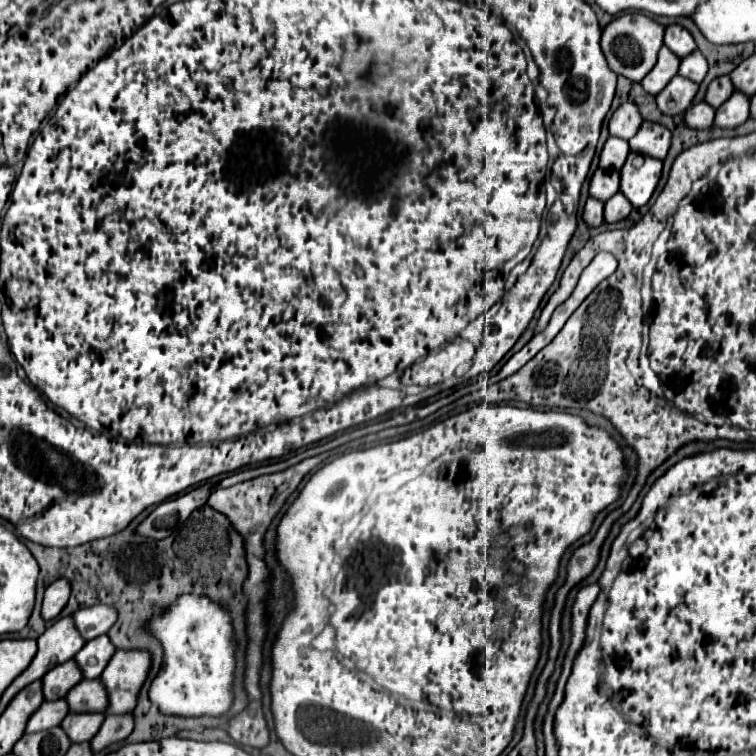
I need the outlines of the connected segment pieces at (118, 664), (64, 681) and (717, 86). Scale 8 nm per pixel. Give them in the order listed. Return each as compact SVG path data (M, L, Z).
M116 650L100 676L110 696L106 714L132 712L136 708L136 700L148 678L150 666L152 656L148 650Z
M68 660L56 668L52 668L42 680L44 680L44 698L46 700L58 700L68 694L68 690L80 682L82 670L76 664L76 660Z
M720 76L716 80L712 80L712 84L706 90L706 102L712 104L714 108L722 106L734 92L734 84L730 80L730 76Z

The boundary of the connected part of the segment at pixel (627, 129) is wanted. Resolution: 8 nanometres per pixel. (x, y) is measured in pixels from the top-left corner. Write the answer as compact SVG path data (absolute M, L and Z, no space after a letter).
M624 102L610 120L610 136L618 136L624 140L630 140L640 130L640 124L644 122L640 110L632 102Z

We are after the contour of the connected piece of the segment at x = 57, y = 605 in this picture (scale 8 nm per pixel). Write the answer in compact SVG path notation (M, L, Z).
M60 578L60 580L52 582L44 592L42 618L54 620L62 612L62 608L66 606L68 598L70 598L70 582L66 578Z

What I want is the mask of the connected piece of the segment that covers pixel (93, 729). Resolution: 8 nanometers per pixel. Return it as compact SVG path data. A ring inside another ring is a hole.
M70 712L64 722L62 728L68 732L72 742L88 742L96 736L96 732L100 730L104 722L104 714L100 712Z

